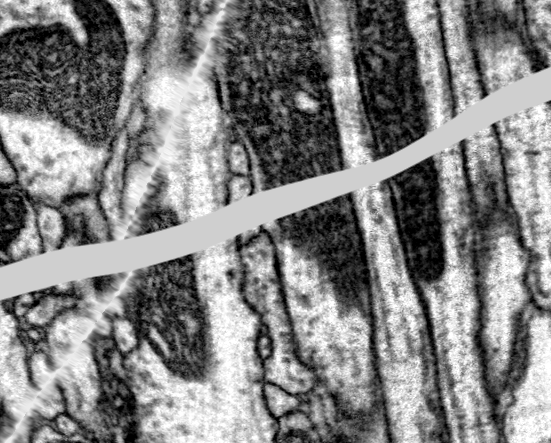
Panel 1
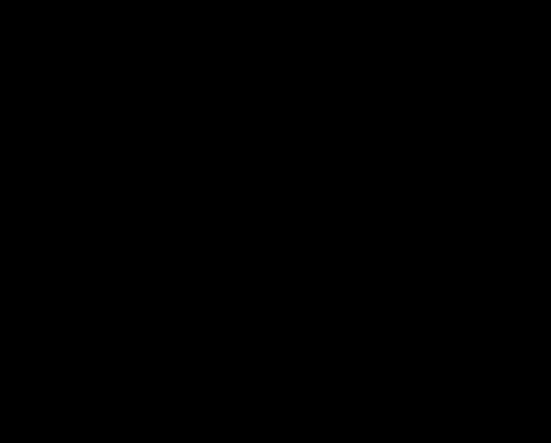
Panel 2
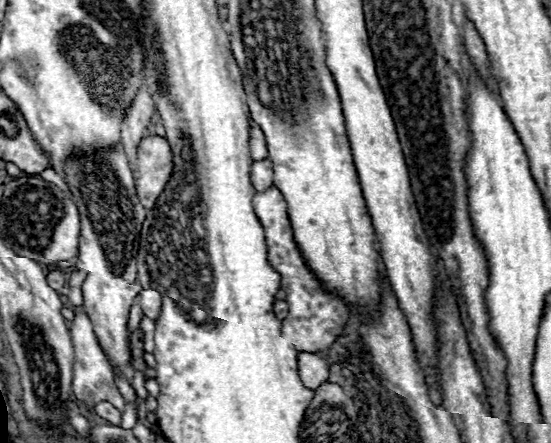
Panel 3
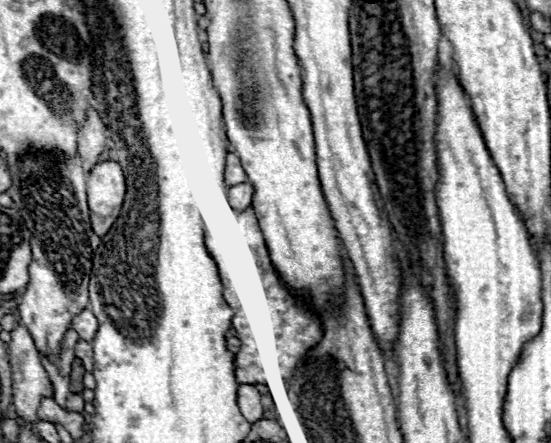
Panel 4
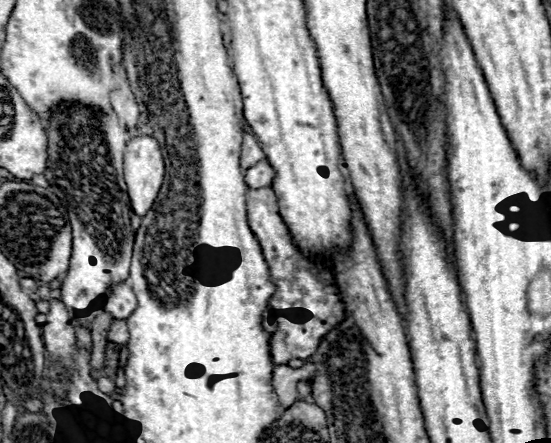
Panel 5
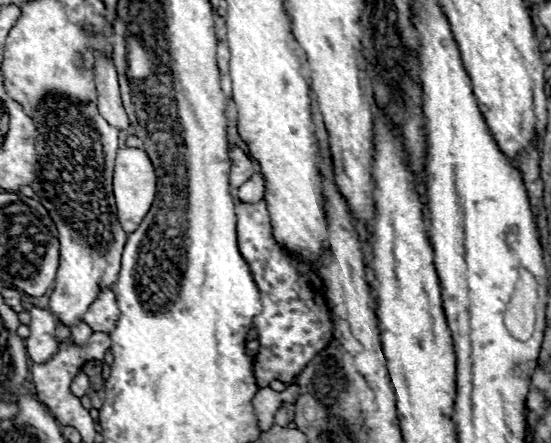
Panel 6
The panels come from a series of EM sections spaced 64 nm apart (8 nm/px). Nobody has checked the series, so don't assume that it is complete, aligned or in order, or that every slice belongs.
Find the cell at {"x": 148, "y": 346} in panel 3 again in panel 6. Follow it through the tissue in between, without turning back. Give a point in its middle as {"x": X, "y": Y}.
{"x": 54, "y": 379}

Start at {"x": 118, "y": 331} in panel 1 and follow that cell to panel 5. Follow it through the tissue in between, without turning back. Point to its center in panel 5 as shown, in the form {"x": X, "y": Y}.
{"x": 121, "y": 303}

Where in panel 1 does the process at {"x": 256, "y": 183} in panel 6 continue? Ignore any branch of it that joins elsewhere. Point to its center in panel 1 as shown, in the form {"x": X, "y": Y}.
{"x": 239, "y": 186}

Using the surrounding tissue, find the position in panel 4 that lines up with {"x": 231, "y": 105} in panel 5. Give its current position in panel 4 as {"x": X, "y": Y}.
{"x": 213, "y": 119}

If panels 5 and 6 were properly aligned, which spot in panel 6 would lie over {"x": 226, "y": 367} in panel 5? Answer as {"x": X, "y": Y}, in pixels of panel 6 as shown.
{"x": 210, "y": 387}

